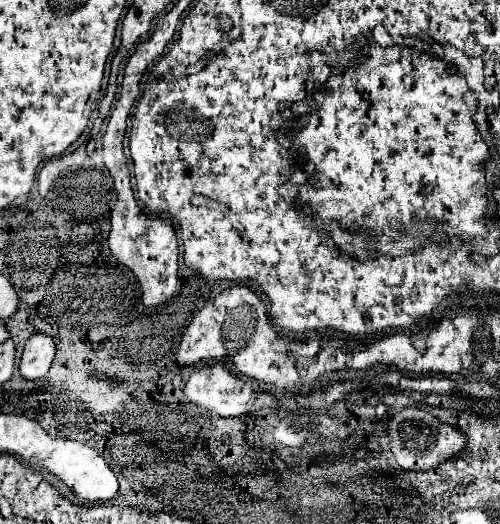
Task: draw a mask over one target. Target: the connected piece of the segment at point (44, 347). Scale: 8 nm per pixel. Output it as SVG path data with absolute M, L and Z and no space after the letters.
M35 332L25 344L19 372L27 380L39 380L47 374L53 358L55 358L53 338L49 334Z

